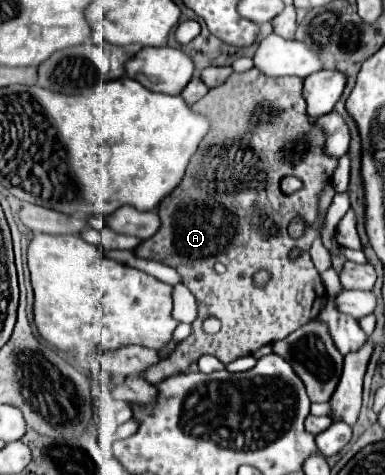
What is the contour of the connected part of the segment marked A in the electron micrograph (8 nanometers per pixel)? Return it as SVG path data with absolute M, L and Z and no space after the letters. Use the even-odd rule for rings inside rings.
M257 68L243 74L233 72L225 84L211 88L199 102L195 102L193 110L211 120L211 130L199 144L183 182L159 204L159 232L149 240L143 240L135 248L135 254L141 258L161 260L163 264L175 268L199 302L199 318L193 322L193 334L183 340L169 358L161 360L145 374L145 380L151 384L159 384L163 378L181 374L203 354L217 356L223 364L233 362L239 356L253 354L257 348L283 340L299 326L307 324L311 318L319 316L325 306L325 286L321 284L319 272L313 268L309 256L309 248L313 240L321 236L325 222L319 222L317 230L309 228L299 240L293 240L287 234L287 226L297 214L301 214L307 224L317 224L319 196L325 190L325 184L331 182L337 168L337 158L329 158L325 154L325 130L321 132L307 114L303 80L297 76L269 78ZM285 176L297 176L303 180L303 188L293 194L283 194L279 184ZM293 248L301 250L301 256L295 260L291 258ZM215 262L223 262L227 272L215 272ZM259 270L269 272L269 282L265 286L255 282L255 274ZM209 316L221 320L221 330L217 334L207 334L201 326Z

